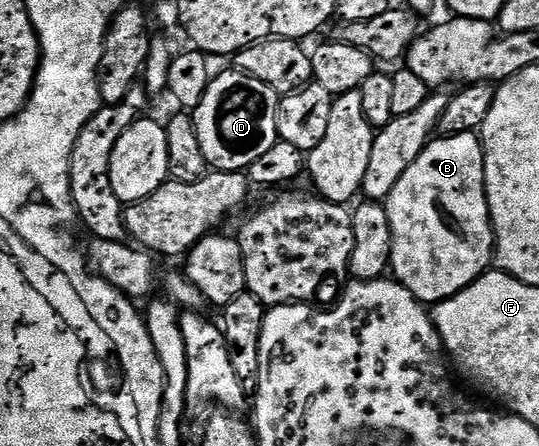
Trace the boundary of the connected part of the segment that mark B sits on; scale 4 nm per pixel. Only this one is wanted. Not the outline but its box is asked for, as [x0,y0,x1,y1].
[386,132,496,306]

